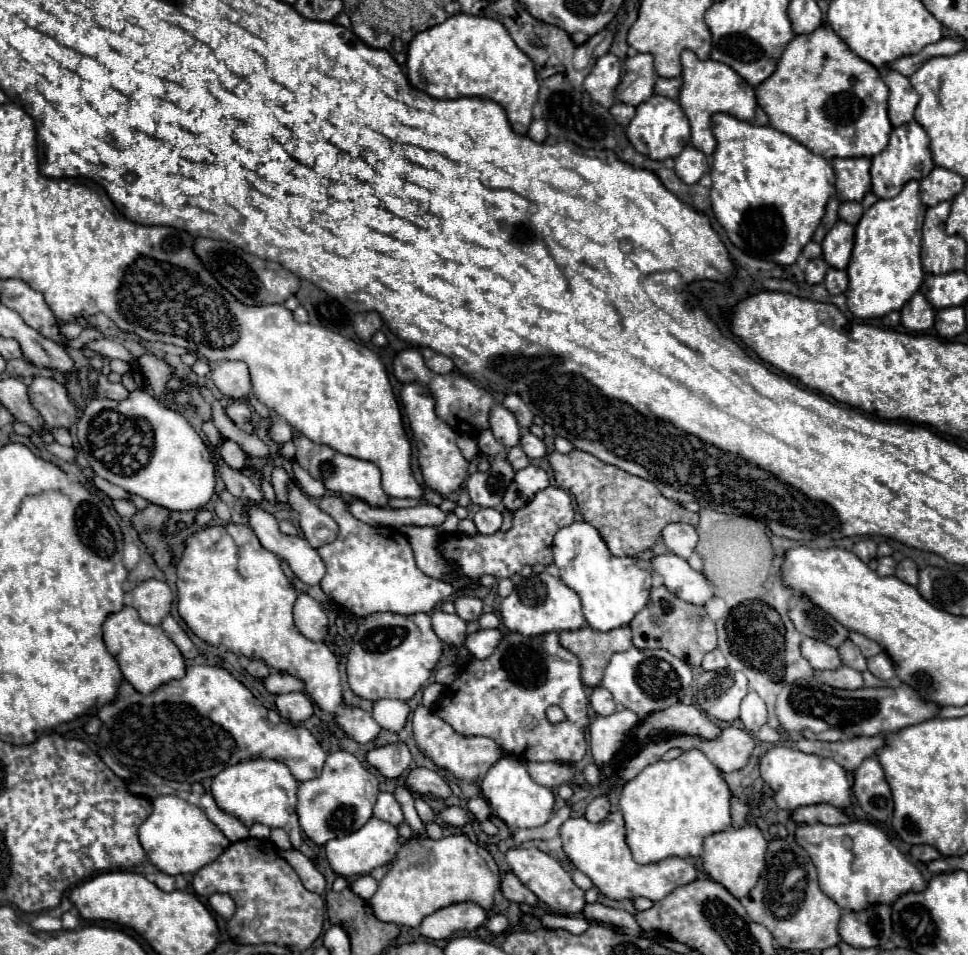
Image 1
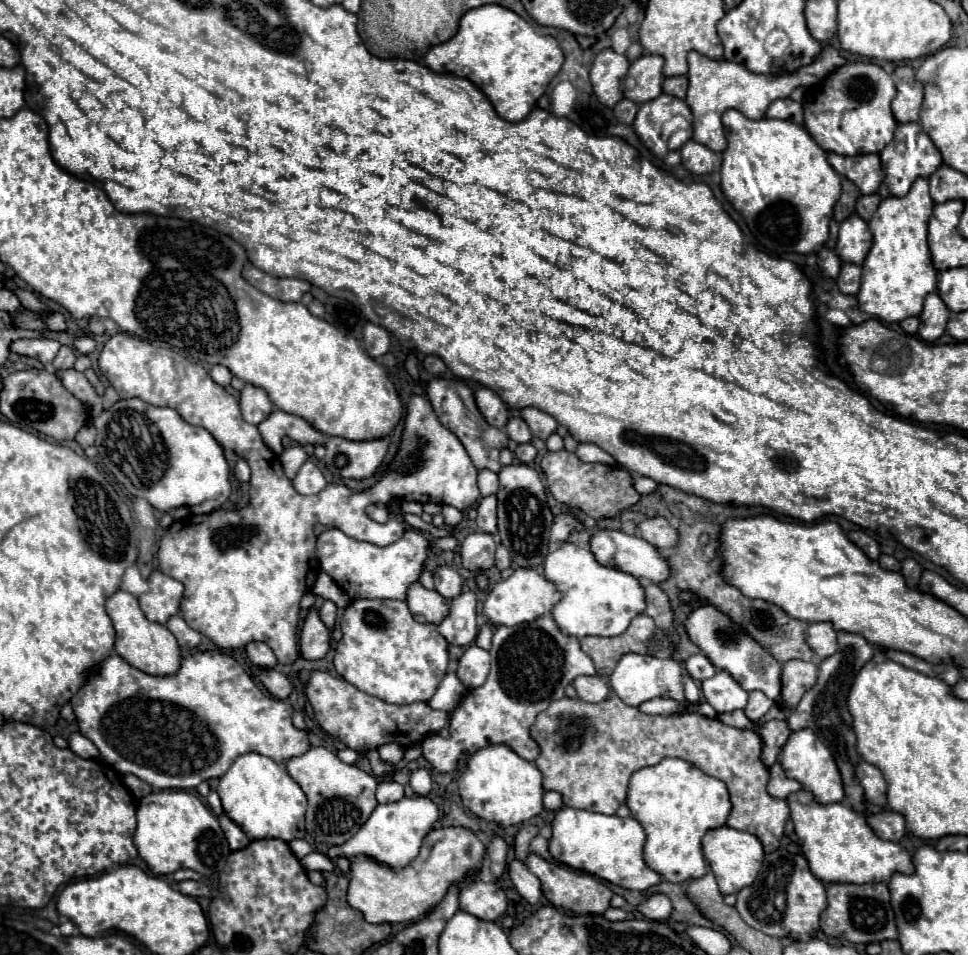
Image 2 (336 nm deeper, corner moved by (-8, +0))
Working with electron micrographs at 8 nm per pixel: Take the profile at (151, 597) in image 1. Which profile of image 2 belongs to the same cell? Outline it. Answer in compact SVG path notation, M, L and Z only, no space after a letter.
M154 571L148 583L150 583L150 591L138 597L140 609L144 611L148 621L156 621L164 625L172 615L180 611L184 585L160 571Z

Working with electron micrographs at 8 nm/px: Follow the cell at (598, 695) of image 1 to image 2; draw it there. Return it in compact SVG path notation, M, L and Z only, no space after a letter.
M600 675L594 677L576 677L574 679L574 687L578 691L578 697L586 703L598 703L604 701L610 695L610 687L606 683L606 679L602 679Z

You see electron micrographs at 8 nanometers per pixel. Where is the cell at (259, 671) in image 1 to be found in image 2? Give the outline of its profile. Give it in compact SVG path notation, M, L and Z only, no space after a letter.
M250 643L250 645L246 645L246 653L248 653L250 661L258 667L272 669L278 663L272 649L266 643Z

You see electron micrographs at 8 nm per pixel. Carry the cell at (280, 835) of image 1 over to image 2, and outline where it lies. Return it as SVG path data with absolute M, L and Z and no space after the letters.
M317 851L305 856L301 863L307 871L334 871L334 863L325 854Z

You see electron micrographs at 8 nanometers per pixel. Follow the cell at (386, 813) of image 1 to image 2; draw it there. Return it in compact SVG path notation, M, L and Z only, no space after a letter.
M382 781L378 785L378 793L376 793L376 799L378 803L394 803L394 801L400 801L404 797L404 787L396 781Z

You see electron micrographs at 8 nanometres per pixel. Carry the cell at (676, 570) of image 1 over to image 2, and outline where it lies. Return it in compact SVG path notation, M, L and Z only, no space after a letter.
M602 529L592 535L590 549L598 563L602 563L606 567L620 569L620 571L630 573L640 579L648 579L656 585L664 583L666 577L670 577L670 565L666 565L666 559L658 553L658 549L654 549L654 545L650 545L648 541L642 541L642 537L626 535L622 531L614 531L614 529Z

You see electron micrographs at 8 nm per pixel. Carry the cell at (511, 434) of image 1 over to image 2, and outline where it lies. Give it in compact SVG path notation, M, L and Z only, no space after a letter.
M486 387L476 389L474 395L476 395L476 405L480 413L486 417L486 421L494 427L506 427L510 419L506 403L492 389L486 389Z

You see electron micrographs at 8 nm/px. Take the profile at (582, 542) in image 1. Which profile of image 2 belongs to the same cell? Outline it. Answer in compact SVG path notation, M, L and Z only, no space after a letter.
M566 541L552 549L544 561L544 575L554 581L562 593L562 601L552 609L552 617L566 635L616 637L646 609L646 591L640 581L620 569L600 565L588 547Z

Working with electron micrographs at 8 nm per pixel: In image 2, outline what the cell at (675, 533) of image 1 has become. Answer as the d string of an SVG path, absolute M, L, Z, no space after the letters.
M650 517L638 525L642 539L658 549L668 549L678 545L678 529L672 527L664 517Z

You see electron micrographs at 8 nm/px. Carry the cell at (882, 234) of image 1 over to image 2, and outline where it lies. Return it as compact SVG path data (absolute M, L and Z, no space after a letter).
M918 179L906 197L888 197L880 203L868 227L874 237L872 249L862 265L862 285L858 305L872 317L896 323L906 317L920 315L924 297L936 291L936 269L928 247L928 219L934 201L928 193L928 181Z

